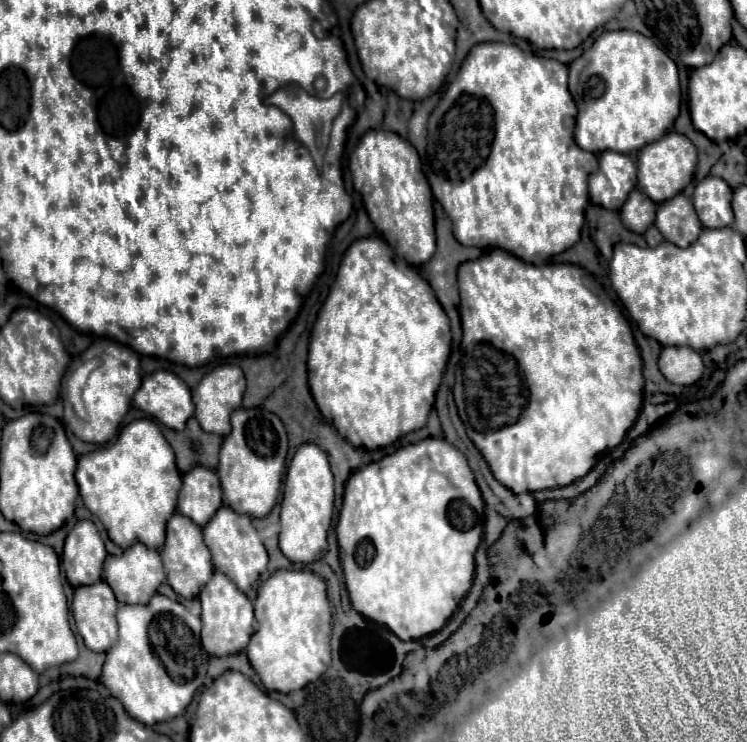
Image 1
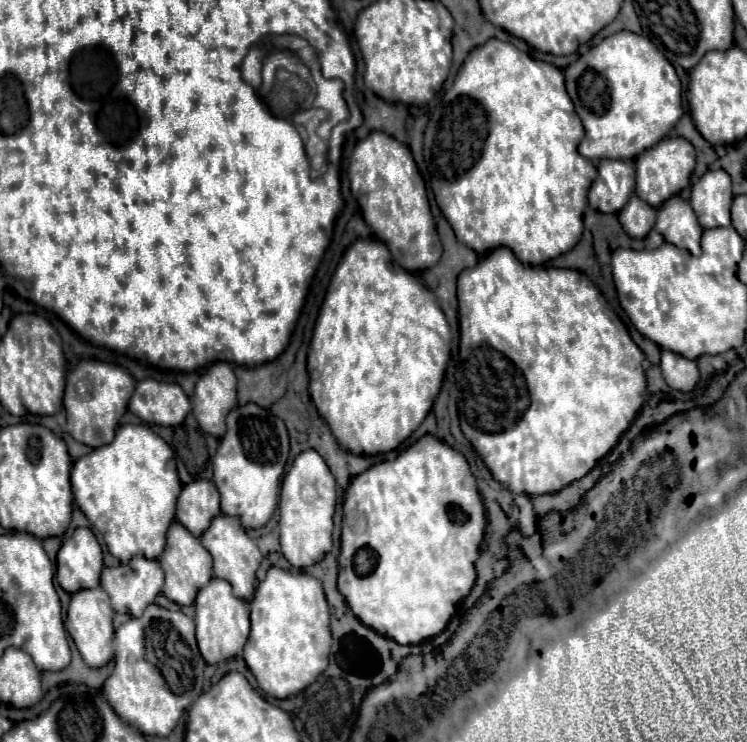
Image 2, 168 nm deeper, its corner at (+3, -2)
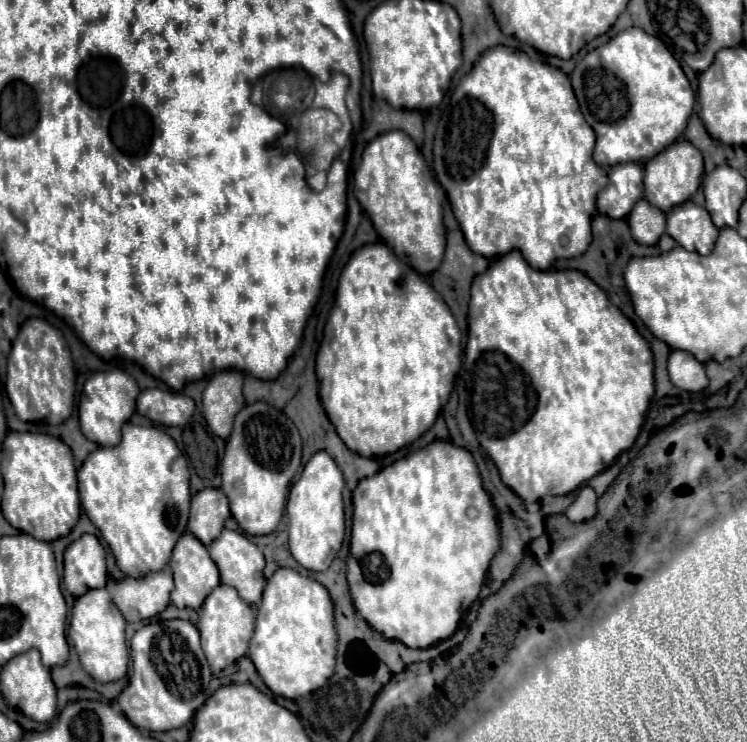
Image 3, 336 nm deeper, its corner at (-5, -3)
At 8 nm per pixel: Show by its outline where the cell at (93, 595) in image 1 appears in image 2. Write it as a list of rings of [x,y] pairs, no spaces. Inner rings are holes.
[[[102,587],[96,589],[80,589],[80,593],[74,593],[68,605],[68,613],[66,613],[66,629],[76,645],[76,649],[80,651],[84,663],[92,669],[96,667],[104,667],[114,651],[112,651],[112,641],[114,641],[114,627],[112,627],[112,619],[114,619],[114,611],[110,607],[108,595],[104,593]]]

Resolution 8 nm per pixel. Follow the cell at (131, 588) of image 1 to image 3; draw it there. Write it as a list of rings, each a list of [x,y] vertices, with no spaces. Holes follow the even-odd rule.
[[[172,570],[146,572],[140,578],[126,576],[112,580],[112,600],[128,622],[148,620],[158,616],[170,604],[170,592],[174,588]]]

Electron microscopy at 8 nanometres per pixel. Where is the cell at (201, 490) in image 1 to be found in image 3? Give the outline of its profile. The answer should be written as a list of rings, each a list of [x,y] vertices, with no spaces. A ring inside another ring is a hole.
[[[204,488],[192,498],[188,530],[204,544],[220,536],[224,520],[230,516],[228,498],[218,488]]]

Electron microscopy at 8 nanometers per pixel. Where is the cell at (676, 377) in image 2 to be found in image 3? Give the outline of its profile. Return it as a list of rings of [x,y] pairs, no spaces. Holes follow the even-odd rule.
[[[672,350],[668,358],[668,374],[674,386],[686,392],[700,392],[708,386],[704,364],[696,362],[692,354],[684,350]]]

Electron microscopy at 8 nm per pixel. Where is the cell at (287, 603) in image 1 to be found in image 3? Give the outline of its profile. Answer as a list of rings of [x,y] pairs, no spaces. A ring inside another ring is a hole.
[[[278,568],[264,588],[248,652],[264,684],[276,696],[290,700],[322,688],[334,674],[336,642],[334,606],[328,590],[320,582],[300,576],[296,570]]]

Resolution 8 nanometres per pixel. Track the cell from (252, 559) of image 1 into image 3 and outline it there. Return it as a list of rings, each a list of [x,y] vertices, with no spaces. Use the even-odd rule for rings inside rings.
[[[224,528],[222,534],[220,534],[220,538],[212,540],[208,544],[208,552],[210,552],[212,560],[216,562],[216,566],[220,570],[220,582],[236,588],[238,594],[240,594],[240,598],[244,598],[248,604],[258,606],[260,598],[262,598],[264,584],[266,584],[266,578],[262,574],[266,562],[264,562],[264,554],[260,552],[260,548],[254,542],[250,542],[244,534]]]

